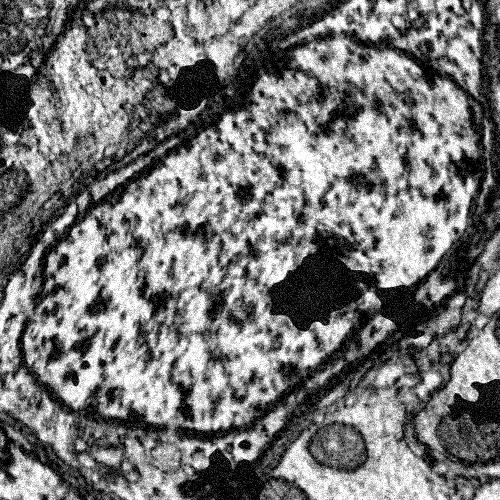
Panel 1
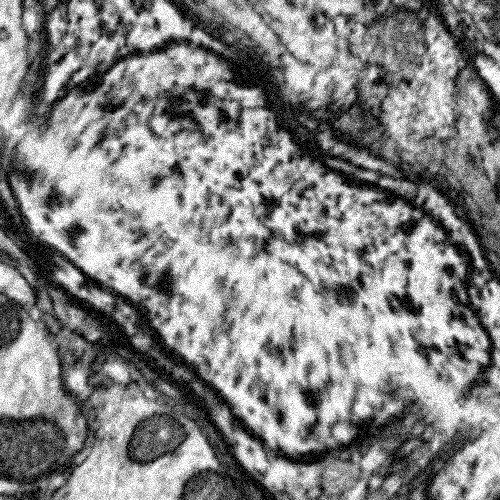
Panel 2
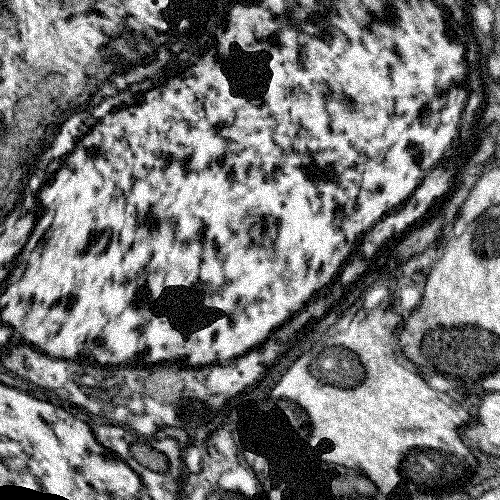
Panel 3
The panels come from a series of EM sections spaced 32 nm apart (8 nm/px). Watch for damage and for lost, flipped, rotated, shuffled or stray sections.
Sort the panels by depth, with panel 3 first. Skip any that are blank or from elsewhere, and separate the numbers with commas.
3, 2, 1

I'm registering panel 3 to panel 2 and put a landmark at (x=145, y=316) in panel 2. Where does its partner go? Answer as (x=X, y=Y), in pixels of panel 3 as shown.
(x=355, y=243)

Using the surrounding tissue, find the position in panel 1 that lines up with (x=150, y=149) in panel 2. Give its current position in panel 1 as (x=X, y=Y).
(x=377, y=152)

